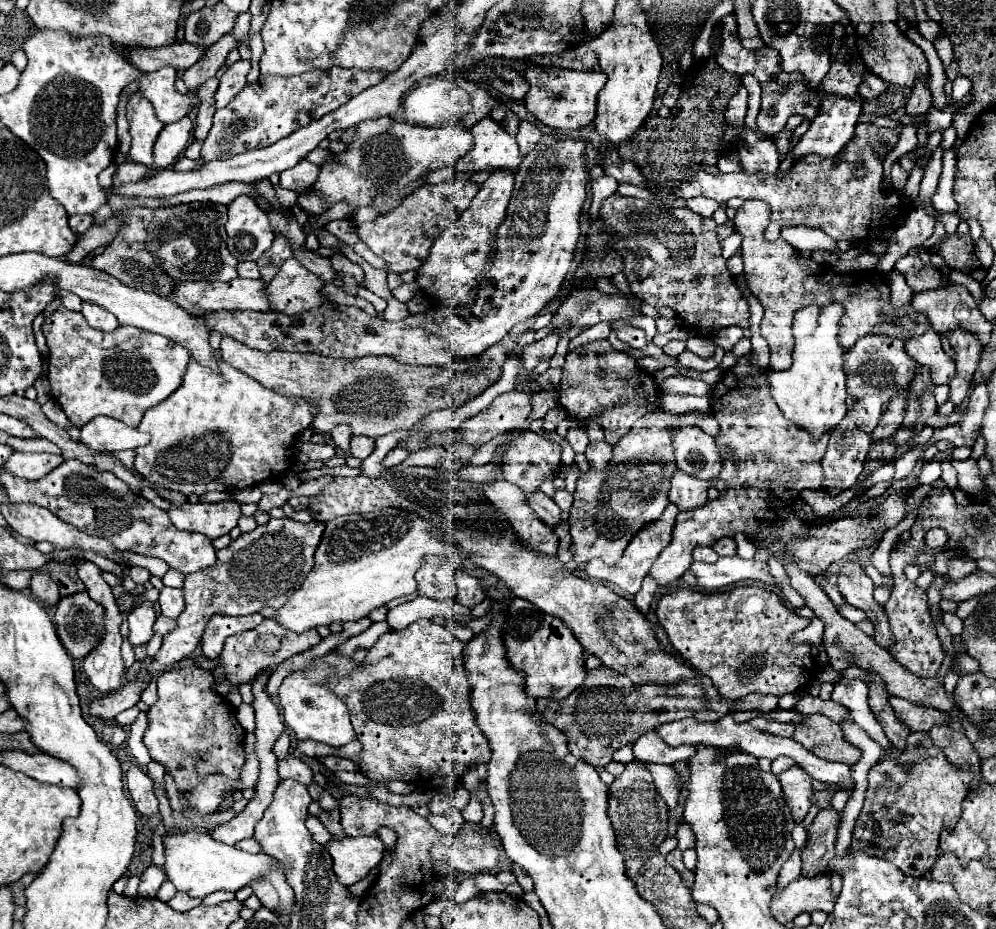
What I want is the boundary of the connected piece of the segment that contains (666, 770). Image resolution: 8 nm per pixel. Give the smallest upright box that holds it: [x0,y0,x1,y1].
[648,763,680,807]

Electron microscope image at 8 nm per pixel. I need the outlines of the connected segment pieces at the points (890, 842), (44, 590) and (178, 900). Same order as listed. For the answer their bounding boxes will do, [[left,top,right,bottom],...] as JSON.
[[850,733,972,877],[28,571,60,607],[168,893,202,911]]

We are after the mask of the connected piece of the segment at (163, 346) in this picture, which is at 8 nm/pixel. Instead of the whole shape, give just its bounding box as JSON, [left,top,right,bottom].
[42,307,190,427]

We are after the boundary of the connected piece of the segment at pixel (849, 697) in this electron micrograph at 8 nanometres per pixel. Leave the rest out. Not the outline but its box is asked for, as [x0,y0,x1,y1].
[832,679,892,751]

